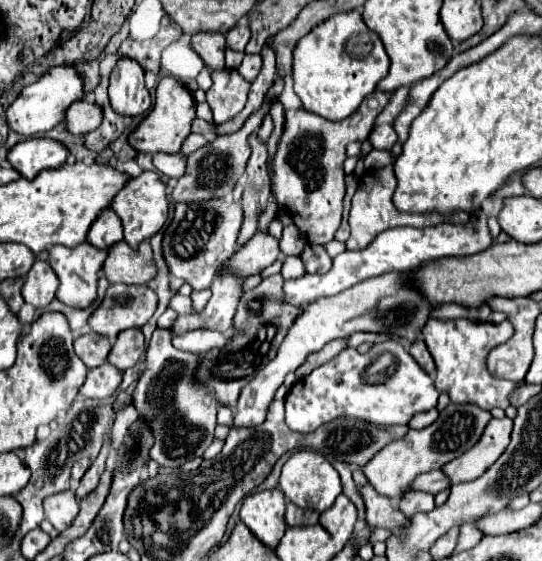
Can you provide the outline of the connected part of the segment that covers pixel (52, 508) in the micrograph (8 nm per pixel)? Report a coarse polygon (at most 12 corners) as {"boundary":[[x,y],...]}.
{"boundary":[[73,491],[47,497],[45,517],[59,533],[79,513]]}

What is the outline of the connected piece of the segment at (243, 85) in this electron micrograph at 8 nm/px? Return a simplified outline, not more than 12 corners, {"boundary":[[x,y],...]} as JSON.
{"boundary":[[235,69],[213,73],[207,103],[215,123],[231,121],[249,81]]}

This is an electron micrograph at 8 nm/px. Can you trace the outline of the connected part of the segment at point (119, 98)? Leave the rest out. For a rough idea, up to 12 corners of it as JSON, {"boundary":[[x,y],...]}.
{"boundary":[[117,61],[109,101],[115,113],[137,117],[151,97],[137,61]]}

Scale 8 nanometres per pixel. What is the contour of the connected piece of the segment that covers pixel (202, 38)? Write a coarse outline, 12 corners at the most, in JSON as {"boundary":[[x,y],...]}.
{"boundary":[[195,33],[191,47],[209,69],[225,67],[225,35]]}

